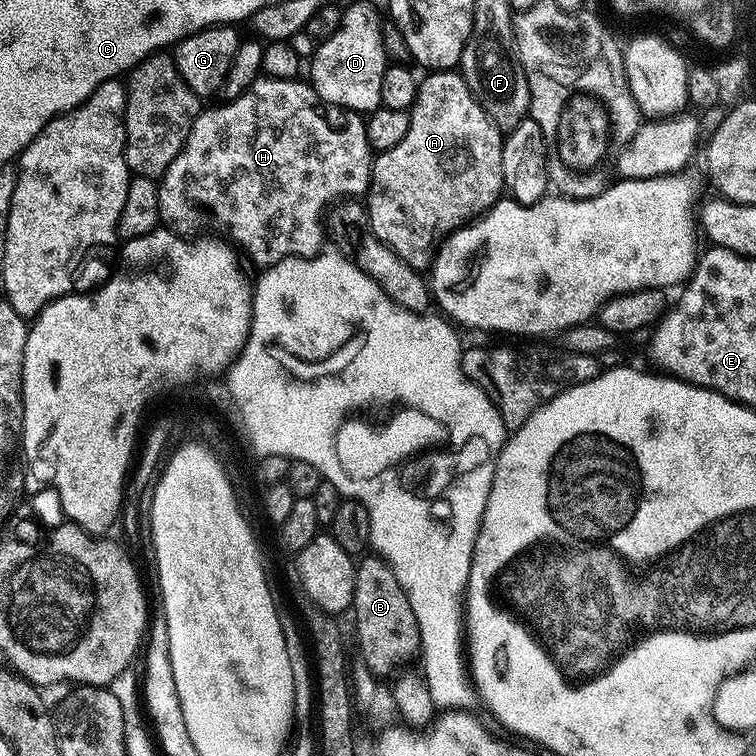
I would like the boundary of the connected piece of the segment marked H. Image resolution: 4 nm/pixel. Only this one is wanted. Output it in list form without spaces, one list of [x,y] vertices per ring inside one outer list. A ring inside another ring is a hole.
[[[258,78],[238,98],[217,103],[217,108],[205,107],[201,111],[190,126],[190,134],[186,138],[182,150],[174,158],[174,162],[170,162],[170,166],[158,180],[157,200],[160,207],[160,220],[171,231],[185,238],[192,238],[197,234],[204,233],[223,234],[233,245],[239,246],[241,249],[244,247],[248,251],[249,258],[254,263],[260,264],[259,266],[277,264],[279,260],[284,260],[288,256],[314,256],[321,251],[323,244],[320,243],[326,240],[326,224],[322,219],[326,209],[339,198],[360,198],[367,193],[368,183],[372,181],[374,153],[366,142],[365,117],[358,112],[349,112],[347,108],[325,104],[320,99],[320,95],[313,90],[311,83],[304,81],[303,84],[302,81],[303,79],[300,78],[295,80]]]

